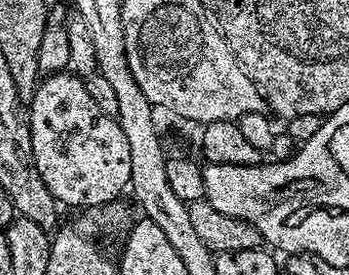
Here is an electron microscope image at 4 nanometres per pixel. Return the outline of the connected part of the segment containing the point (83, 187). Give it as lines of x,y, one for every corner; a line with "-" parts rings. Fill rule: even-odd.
72,71
46,76
33,90
33,106
27,109
35,167
39,167
39,175
43,183
47,183
47,191
51,191
54,201
62,206
74,205
77,209
114,204
120,198
117,196
129,189
131,179
131,147
127,147
127,135
123,135
123,127
116,116
109,114
108,117
101,110
100,103
85,85
88,84

